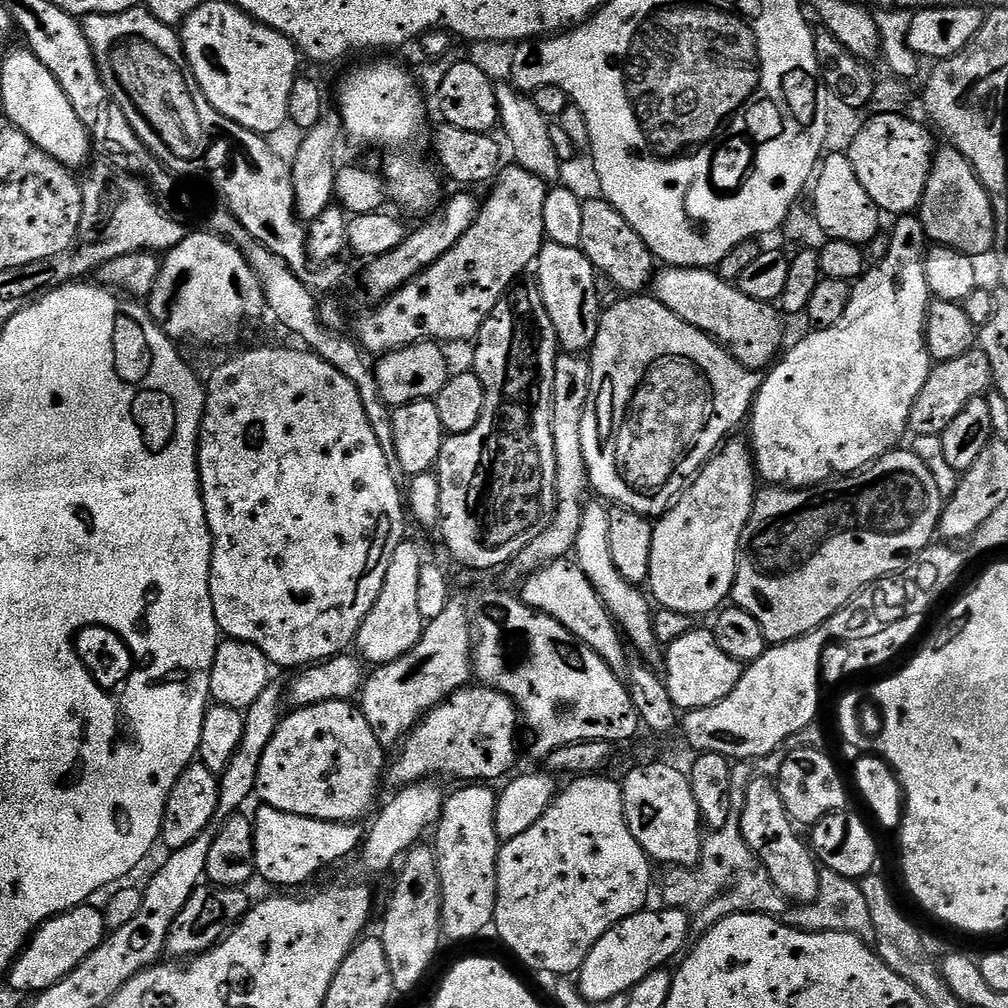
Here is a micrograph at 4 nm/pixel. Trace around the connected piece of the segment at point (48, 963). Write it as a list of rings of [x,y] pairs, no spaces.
[[[91,903],[81,904],[78,908],[72,908],[69,912],[61,912],[59,916],[52,916],[41,928],[36,929],[32,939],[25,944],[24,949],[8,970],[6,984],[9,989],[22,991],[25,994],[35,994],[54,986],[86,954],[94,954],[98,946],[106,939],[104,926],[104,914],[99,907],[92,908]]]

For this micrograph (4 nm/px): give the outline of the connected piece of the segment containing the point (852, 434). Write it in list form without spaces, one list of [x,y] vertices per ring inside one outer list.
[[[909,214],[901,216],[893,224],[896,225],[890,228],[890,250],[887,251],[886,258],[882,258],[878,266],[869,267],[866,274],[852,284],[852,297],[846,306],[846,314],[842,314],[842,318],[838,318],[838,322],[834,326],[809,331],[809,336],[805,340],[798,341],[789,352],[787,349],[775,361],[774,367],[767,373],[769,376],[765,375],[763,377],[760,391],[756,393],[756,398],[752,402],[750,447],[752,449],[752,458],[756,462],[756,471],[759,479],[761,481],[768,480],[764,482],[767,482],[769,485],[787,486],[789,488],[811,488],[831,481],[837,474],[859,472],[861,468],[866,468],[869,464],[875,464],[880,457],[893,451],[899,445],[896,443],[903,438],[904,432],[906,436],[906,433],[909,431],[914,402],[918,398],[918,394],[922,394],[922,386],[926,386],[926,378],[930,378],[934,367],[934,361],[928,352],[928,338],[926,335],[928,306],[930,303],[928,283],[923,276],[926,237],[919,215]]]

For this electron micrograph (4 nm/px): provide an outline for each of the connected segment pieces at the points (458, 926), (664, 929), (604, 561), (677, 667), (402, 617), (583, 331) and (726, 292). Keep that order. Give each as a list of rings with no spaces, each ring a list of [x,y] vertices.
[[[472,782],[467,786],[460,786],[456,793],[449,795],[444,802],[444,809],[440,811],[440,819],[435,825],[436,840],[434,839],[434,847],[436,850],[436,861],[438,862],[438,878],[442,886],[442,904],[440,906],[440,930],[445,941],[448,940],[472,940],[484,927],[493,923],[496,915],[496,863],[500,857],[500,849],[502,841],[500,835],[496,833],[494,826],[494,814],[496,813],[496,801],[498,799],[497,793],[491,792],[491,787],[485,786],[480,782]]]
[[[664,906],[661,909],[661,912],[635,912],[630,918],[618,922],[609,932],[602,934],[578,973],[580,995],[585,1000],[606,1002],[615,996],[625,995],[635,984],[642,982],[646,974],[671,965],[671,960],[675,961],[685,951],[689,943],[688,928],[690,929],[687,911],[676,906]]]
[[[596,498],[589,499],[585,503],[582,522],[578,526],[574,562],[580,567],[582,574],[586,574],[586,578],[590,578],[590,586],[594,586],[594,590],[608,608],[608,613],[619,624],[625,641],[633,649],[636,647],[642,655],[652,656],[658,651],[654,622],[652,621],[654,604],[647,595],[644,597],[640,593],[641,589],[637,585],[626,582],[626,578],[622,578],[622,574],[618,574],[618,566],[614,566],[614,557],[610,555],[609,526],[611,516],[607,503]]]
[[[704,626],[696,627],[690,634],[682,634],[678,642],[667,645],[666,652],[668,657],[664,660],[662,677],[677,709],[714,706],[729,696],[740,681],[741,664],[723,652],[722,646],[718,646],[716,641],[715,631],[708,629],[707,632]]]
[[[411,542],[400,544],[398,550],[394,550],[390,570],[386,570],[386,582],[382,582],[382,594],[378,594],[378,602],[374,602],[370,614],[366,614],[354,641],[355,651],[369,665],[389,664],[402,658],[422,638],[426,622],[422,614],[418,614],[418,578],[424,563]]]
[[[548,242],[536,256],[534,272],[535,268],[534,283],[542,294],[546,314],[550,314],[559,347],[564,352],[587,353],[596,340],[602,315],[600,292],[596,289],[596,267],[580,247],[571,248]]]
[[[668,266],[663,270],[665,272],[657,271],[654,276],[655,299],[662,301],[674,315],[682,318],[690,326],[706,333],[721,345],[727,346],[733,358],[743,368],[761,370],[760,368],[765,367],[764,369],[767,369],[781,355],[780,343],[784,340],[783,322],[785,323],[785,321],[782,319],[781,313],[771,303],[750,298],[746,293],[741,292],[735,283],[723,280],[715,271],[706,268],[673,268]]]

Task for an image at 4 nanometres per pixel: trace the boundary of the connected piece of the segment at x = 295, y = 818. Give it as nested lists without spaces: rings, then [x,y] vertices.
[[[260,806],[254,812],[254,823],[254,858],[259,879],[277,884],[280,890],[296,890],[323,868],[346,859],[351,852],[359,853],[366,839],[363,823],[315,820],[267,806]]]

